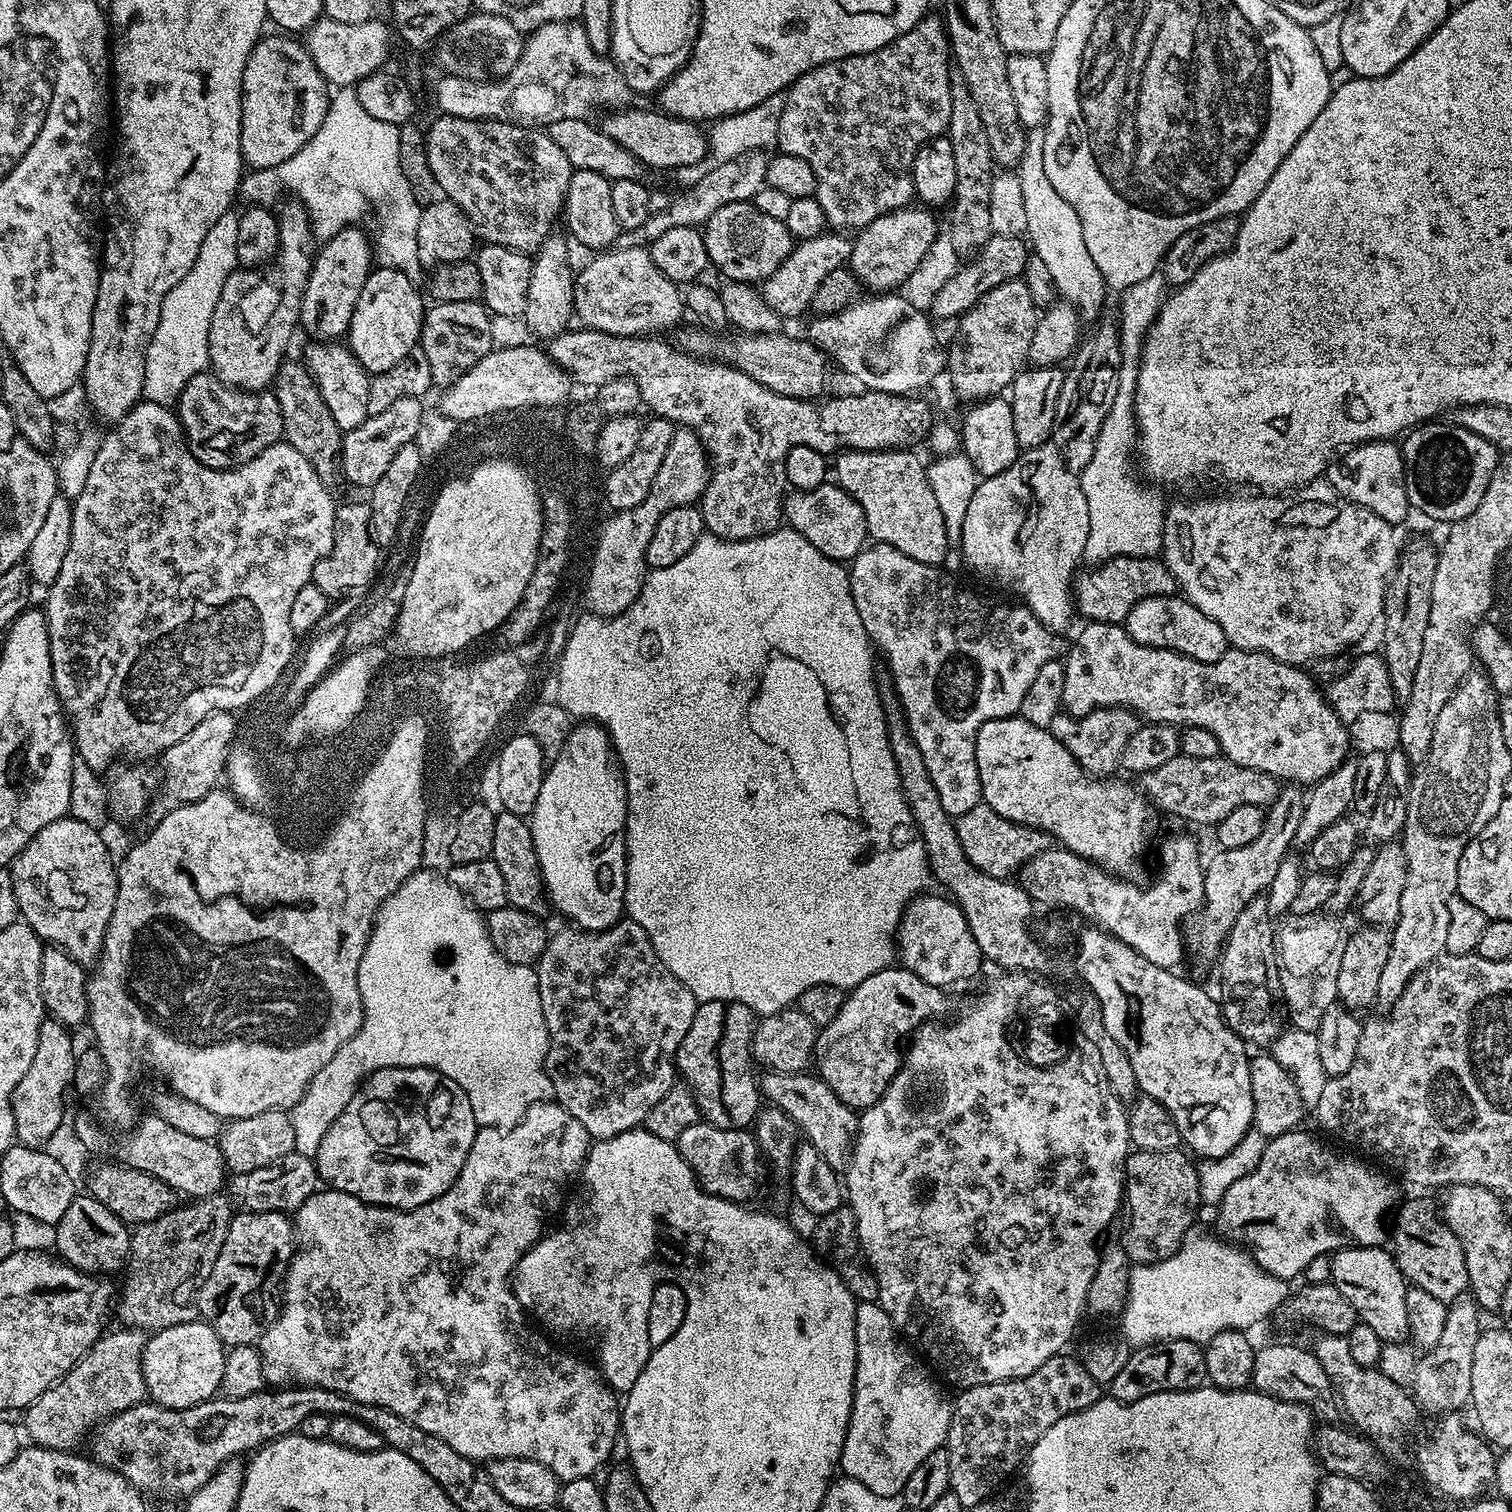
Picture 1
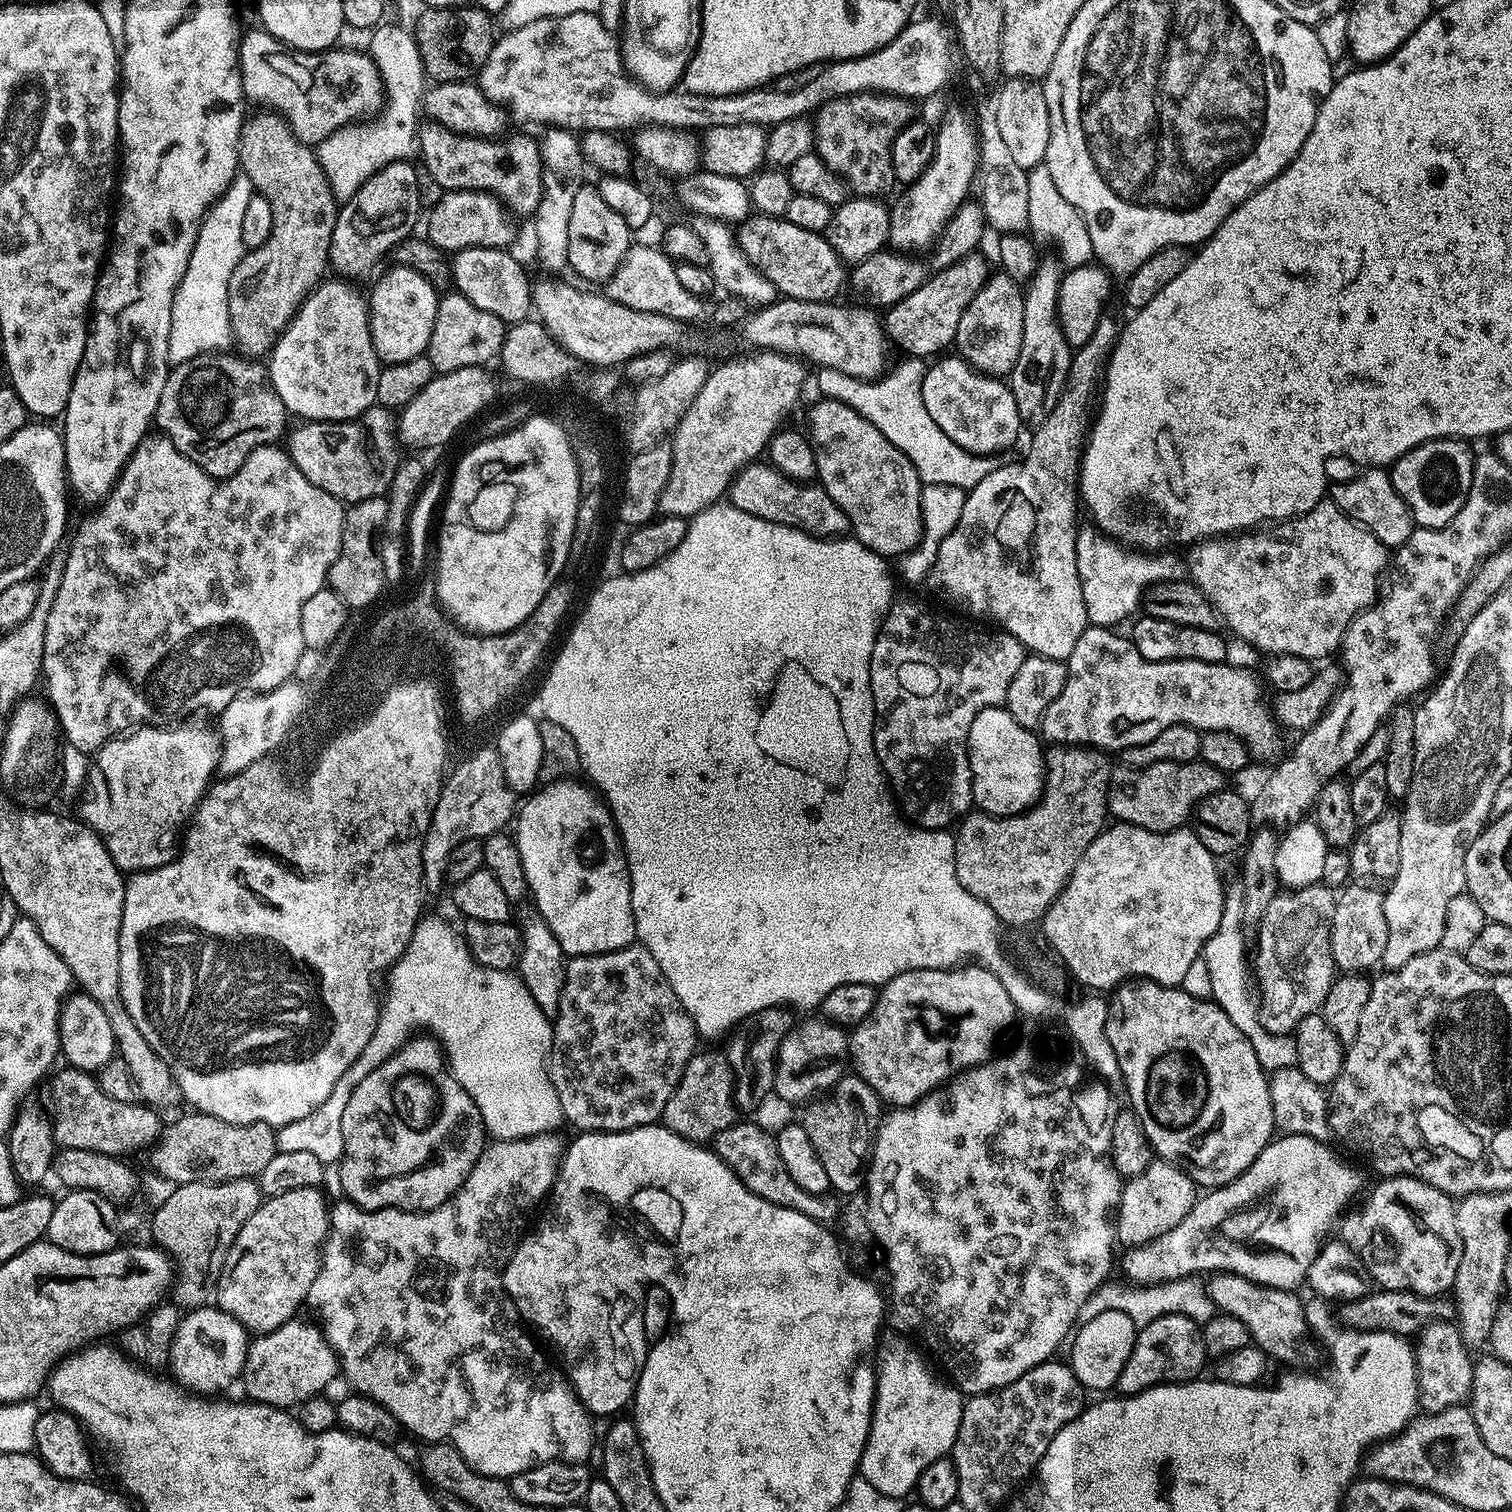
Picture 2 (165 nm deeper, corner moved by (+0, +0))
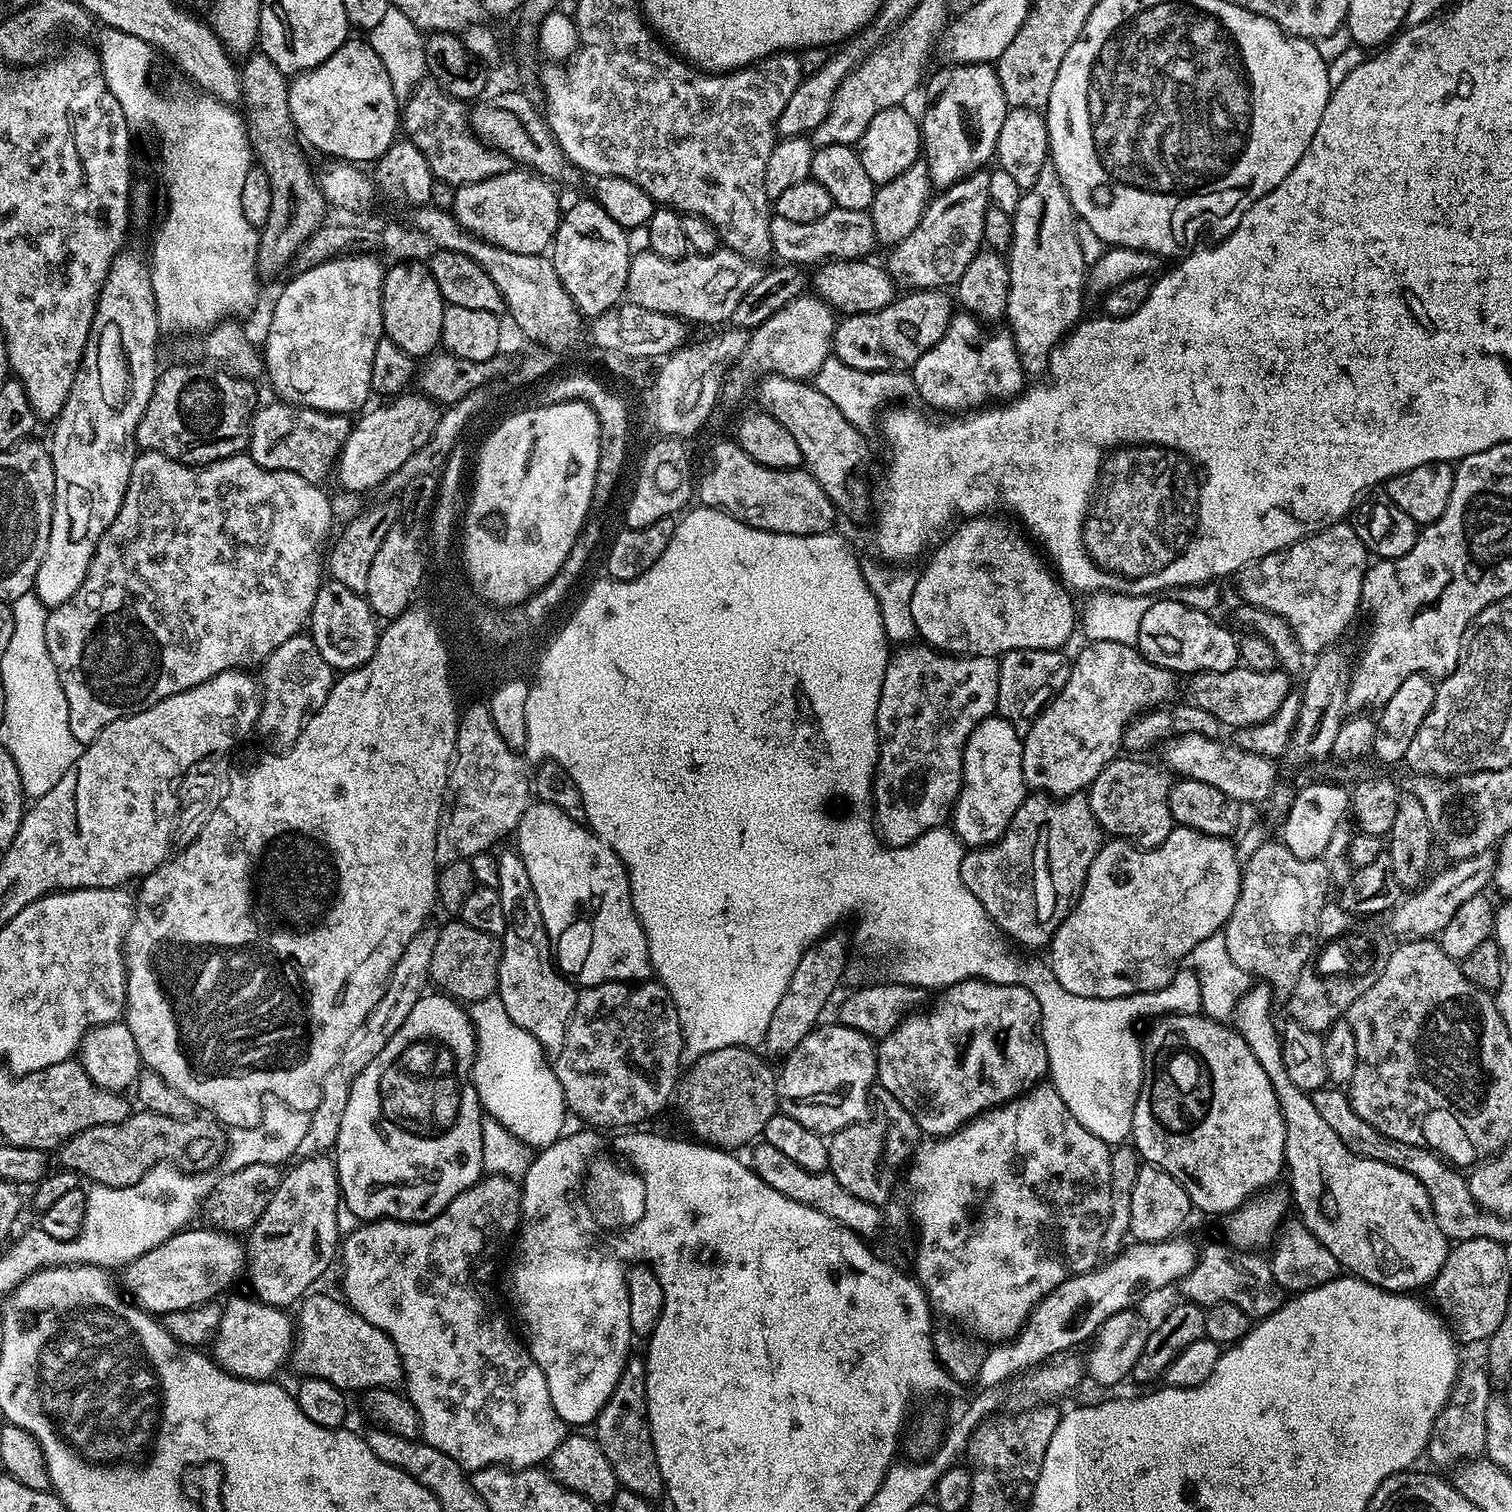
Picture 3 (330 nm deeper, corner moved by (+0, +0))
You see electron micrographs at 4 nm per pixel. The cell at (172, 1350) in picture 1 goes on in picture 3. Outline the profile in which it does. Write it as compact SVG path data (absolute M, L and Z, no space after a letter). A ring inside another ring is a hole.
M251 1295L234 1297L222 1308L220 1330L214 1341L216 1363L241 1380L271 1381L294 1347L294 1320L288 1315L285 1309L264 1304Z

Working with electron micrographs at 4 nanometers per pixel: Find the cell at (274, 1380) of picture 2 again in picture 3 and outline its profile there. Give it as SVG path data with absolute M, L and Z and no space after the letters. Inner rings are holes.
M305 1295L299 1305L298 1331L290 1353L290 1364L301 1372L299 1375L326 1378L326 1382L334 1382L334 1386L345 1390L395 1389L405 1379L405 1370L392 1339L378 1326L366 1322L343 1299L312 1295Z

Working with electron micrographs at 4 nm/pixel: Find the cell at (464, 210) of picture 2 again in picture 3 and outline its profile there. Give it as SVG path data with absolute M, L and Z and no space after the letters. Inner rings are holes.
M516 166L506 174L498 174L482 182L459 185L455 189L456 197L452 200L450 211L458 223L479 240L485 240L494 246L502 246L502 250L514 250L514 254L539 256L549 251L552 241L556 239L556 228L560 225L562 203L560 204L555 191L557 192L557 189L543 176Z

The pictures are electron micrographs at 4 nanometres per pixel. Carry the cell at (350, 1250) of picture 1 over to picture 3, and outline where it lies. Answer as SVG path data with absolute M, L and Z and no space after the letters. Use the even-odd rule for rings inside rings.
M488 1174L488 1175L485 1175L485 1176L484 1176L484 1177L483 1177L483 1178L481 1178L481 1179L479 1179L479 1180L477 1180L477 1182L476 1182L476 1184L475 1184L475 1185L474 1185L474 1186L470 1186L470 1187L469 1187L469 1188L467 1188L467 1190L465 1190L465 1192L463 1192L463 1193L462 1193L462 1194L458 1194L458 1198L454 1198L454 1202L450 1202L450 1206L446 1206L446 1210L445 1210L445 1211L444 1211L444 1212L443 1212L443 1213L442 1213L442 1214L438 1214L438 1215L437 1215L437 1216L435 1216L435 1218L433 1218L433 1220L427 1220L427 1222L425 1222L425 1224L404 1224L404 1223L403 1223L403 1222L402 1222L402 1221L401 1221L401 1220L374 1220L374 1221L371 1221L371 1222L364 1222L364 1223L361 1223L361 1224L360 1224L360 1225L359 1225L359 1226L358 1226L358 1227L357 1227L357 1228L355 1228L355 1230L353 1230L353 1231L352 1231L352 1232L349 1232L349 1233L347 1233L347 1235L345 1235L345 1236L344 1236L344 1237L343 1237L343 1240L342 1240L342 1260L343 1260L343 1256L344 1256L344 1293L342 1293L342 1296L343 1296L343 1299L344 1299L344 1300L345 1300L345 1301L346 1301L346 1303L347 1303L347 1305L348 1305L348 1307L349 1307L349 1308L353 1308L353 1310L355 1310L355 1312L357 1312L357 1313L358 1313L358 1315L359 1315L359 1316L361 1316L361 1317L362 1317L362 1318L366 1318L366 1322L370 1322L370 1323L371 1323L371 1324L373 1324L373 1325L374 1325L374 1326L378 1326L378 1330L382 1330L382 1331L383 1331L383 1332L385 1332L385 1334L387 1334L387 1335L388 1335L388 1337L390 1337L390 1339L392 1339L392 1341L393 1341L393 1342L394 1342L394 1346L395 1346L395 1347L396 1347L396 1349L397 1349L397 1350L398 1350L398 1352L399 1352L399 1354L400 1354L400 1357L401 1357L401 1358L402 1358L402 1360L403 1360L403 1362L404 1362L404 1370L405 1370L405 1379L404 1379L404 1380L405 1380L405 1383L406 1383L406 1385L407 1385L407 1384L408 1384L408 1388L407 1388L407 1387L406 1387L406 1395L407 1395L407 1396L408 1396L408 1397L409 1397L409 1398L410 1398L410 1402L411 1402L411 1403L412 1403L412 1405L413 1405L413 1406L414 1406L414 1408L415 1408L415 1409L416 1409L416 1410L418 1410L418 1416L419 1416L419 1418L420 1418L420 1427L421 1427L421 1429L422 1429L422 1439L423 1439L423 1441L424 1441L424 1443L425 1443L425 1444L429 1444L429 1445L430 1445L430 1446L434 1446L434 1447L435 1447L435 1448L437 1448L437 1449L438 1449L438 1450L442 1450L442 1451L443 1451L443 1452L444 1452L444 1453L445 1453L445 1454L446 1454L446 1455L448 1455L448 1456L449 1456L449 1457L450 1457L450 1458L454 1458L454 1462L458 1462L458 1463L459 1463L459 1464L461 1464L461 1466L463 1466L463 1467L464 1467L464 1468L465 1468L465 1470L475 1470L475 1469L477 1469L477 1468L485 1468L485 1467L486 1467L486 1466L490 1466L490 1465L491 1465L491 1464L499 1464L499 1465L501 1465L501 1466L507 1466L507 1467L509 1467L509 1468L515 1468L515 1469L518 1469L518 1468L535 1468L535 1467L537 1467L537 1466L540 1466L540 1465L543 1465L543 1464L544 1464L544 1463L545 1463L545 1462L547 1462L547 1461L548 1461L548 1460L549 1460L549 1459L550 1459L550 1457L551 1457L551 1456L552 1456L552 1455L553 1455L553 1454L554 1454L554 1450L558 1450L558 1446L562 1446L562 1442L563 1442L563 1441L564 1441L564 1438L565 1438L565 1435L566 1435L566 1425L565 1425L565 1423L564 1423L564 1420L563 1420L563 1419L562 1419L562 1418L558 1418L558 1410L554 1410L554 1402L550 1402L550 1386L546 1386L546 1374L542 1374L542 1370L541 1370L541 1369L540 1369L540 1367L539 1367L539 1366L538 1366L538 1362L534 1362L534 1358L533 1358L533 1357L532 1357L532 1356L531 1356L531 1354L529 1354L529 1352L528 1352L528 1350L527 1350L527 1347L526 1347L526 1345L525 1345L525 1343L524 1343L524 1341L523 1341L523 1339L521 1339L521 1337L520 1337L520 1336L519 1336L519 1335L518 1335L518 1332L517 1332L517 1329L516 1329L516 1328L515 1328L515 1327L514 1327L514 1324L513 1324L513 1321L512 1321L512 1320L511 1320L511 1319L510 1319L510 1316L509 1316L509 1320L510 1320L510 1321L508 1321L508 1316L507 1316L507 1314L506 1314L506 1313L504 1313L504 1308L503 1308L503 1306L502 1306L502 1305L500 1305L500 1296L499 1296L499 1294L498 1294L498 1293L496 1293L496 1267L498 1267L498 1266L499 1266L499 1264L500 1264L500 1255L502 1255L502 1254L503 1254L503 1252L504 1252L504 1247L506 1247L506 1246L507 1246L507 1244L508 1244L508 1239L510 1239L510 1238L511 1238L511 1236L512 1236L512 1239L513 1239L513 1236L514 1236L514 1233L515 1233L515 1232L516 1232L516 1231L517 1231L517 1229L519 1229L519 1227L520 1227L520 1193L521 1193L521 1191L522 1191L522 1188L521 1188L521 1185L520 1185L520 1184L519 1184L519 1183L517 1183L517 1181L516 1181L516 1180L515 1180L515 1179L513 1179L513 1177L511 1177L511 1176L493 1176L493 1175L491 1175L491 1174Z

